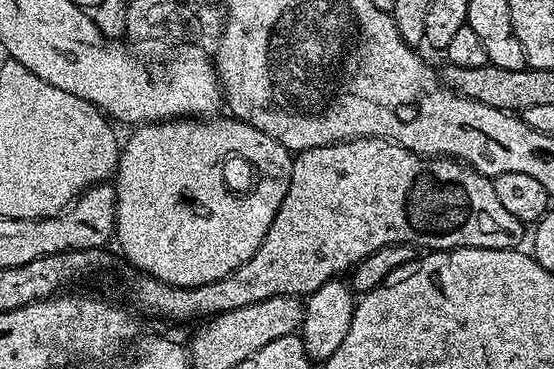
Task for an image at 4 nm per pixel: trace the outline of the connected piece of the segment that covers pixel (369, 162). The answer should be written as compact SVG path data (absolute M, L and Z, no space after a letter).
M362 137L300 149L294 154L289 191L285 191L285 199L281 199L281 207L261 247L257 247L253 259L237 267L237 271L229 276L192 289L182 289L147 273L136 272L131 281L127 276L121 276L119 287L124 292L122 300L132 310L148 313L151 317L164 317L167 321L193 317L210 319L217 313L237 311L237 307L249 303L261 303L261 299L299 297L317 291L317 287L354 269L381 247L413 245L419 251L513 249L520 244L523 229L524 222L509 215L497 199L492 178L450 157L423 157L380 137Z

